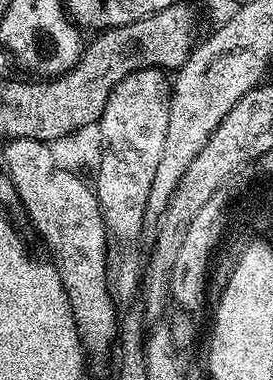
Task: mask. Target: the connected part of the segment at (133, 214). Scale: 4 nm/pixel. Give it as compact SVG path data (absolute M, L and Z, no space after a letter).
M137 70L126 76L116 86L105 101L105 111L101 113L101 158L95 167L97 182L95 193L105 221L105 233L109 235L109 288L118 303L129 302L138 293L142 283L143 262L137 259L137 250L133 245L141 234L141 222L146 221L145 208L147 196L151 196L151 184L155 180L155 168L159 168L159 156L163 156L163 140L167 140L169 123L170 83L166 75L159 70Z

